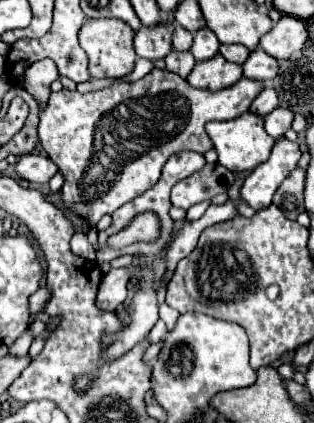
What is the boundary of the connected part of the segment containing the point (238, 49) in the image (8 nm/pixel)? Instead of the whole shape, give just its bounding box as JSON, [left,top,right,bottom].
[220,44,250,64]

